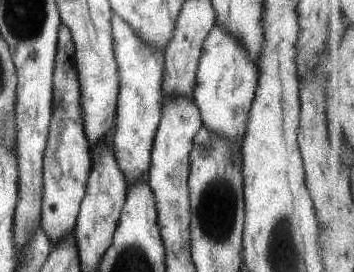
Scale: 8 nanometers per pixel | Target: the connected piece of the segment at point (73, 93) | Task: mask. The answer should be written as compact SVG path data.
M63 24L59 25L57 50L53 58L51 120L42 158L40 204L40 225L51 246L57 244L65 234L74 234L73 226L91 166L89 142L81 126L81 94L74 69L74 50L69 29Z

